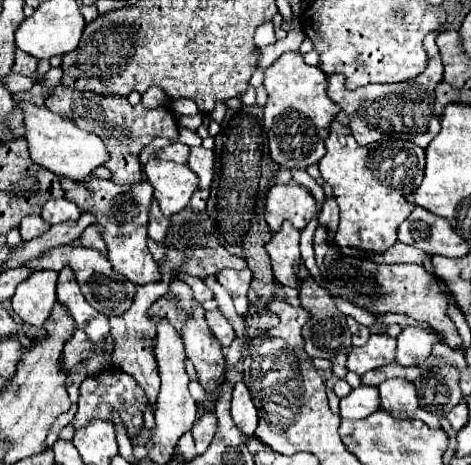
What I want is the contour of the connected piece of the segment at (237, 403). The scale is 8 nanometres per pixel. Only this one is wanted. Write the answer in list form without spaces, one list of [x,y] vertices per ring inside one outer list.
[[[243,381],[235,383],[233,389],[233,403],[231,403],[231,415],[235,425],[243,431],[245,437],[251,437],[255,433],[255,427],[259,423],[259,413],[251,401],[251,395],[247,391],[247,385]]]

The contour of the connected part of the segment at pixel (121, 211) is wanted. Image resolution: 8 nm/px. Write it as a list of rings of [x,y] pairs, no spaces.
[[[61,179],[65,197],[81,211],[91,211],[97,215],[97,221],[105,229],[105,245],[107,245],[107,259],[111,261],[113,269],[129,279],[135,285],[145,285],[145,283],[155,283],[161,281],[161,273],[157,263],[153,261],[149,247],[147,247],[147,219],[149,219],[149,205],[153,199],[153,187],[149,181],[133,183],[133,185],[117,185],[113,181],[105,179],[89,179],[89,189],[81,183],[73,183],[69,179]]]

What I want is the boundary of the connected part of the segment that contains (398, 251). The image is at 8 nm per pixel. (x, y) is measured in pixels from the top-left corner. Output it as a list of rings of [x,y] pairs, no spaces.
[[[395,243],[385,255],[365,255],[365,257],[373,259],[375,263],[419,263],[421,265],[427,253],[405,243]]]

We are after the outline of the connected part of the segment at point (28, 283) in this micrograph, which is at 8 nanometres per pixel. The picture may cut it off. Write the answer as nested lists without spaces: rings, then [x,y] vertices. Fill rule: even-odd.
[[[37,271],[29,275],[23,283],[17,285],[17,291],[11,299],[13,311],[29,325],[41,327],[55,305],[55,271]]]

